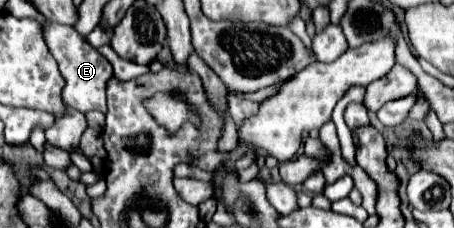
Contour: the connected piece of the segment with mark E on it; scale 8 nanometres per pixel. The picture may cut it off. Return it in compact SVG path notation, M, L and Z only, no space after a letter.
M48 23L44 27L44 37L50 53L60 65L60 73L66 79L66 87L62 91L64 103L82 113L88 113L94 109L100 109L102 113L106 113L106 83L108 79L112 79L110 61L104 59L92 45L88 45L84 37L76 35L72 27L66 27L60 23Z

